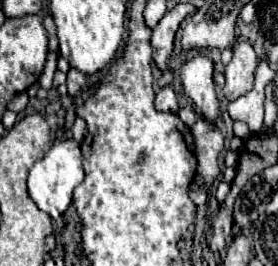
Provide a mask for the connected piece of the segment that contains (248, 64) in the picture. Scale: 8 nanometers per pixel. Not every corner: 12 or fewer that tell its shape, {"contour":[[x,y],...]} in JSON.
{"contour":[[247,40],[233,46],[223,94],[235,100],[253,88],[257,54]]}

